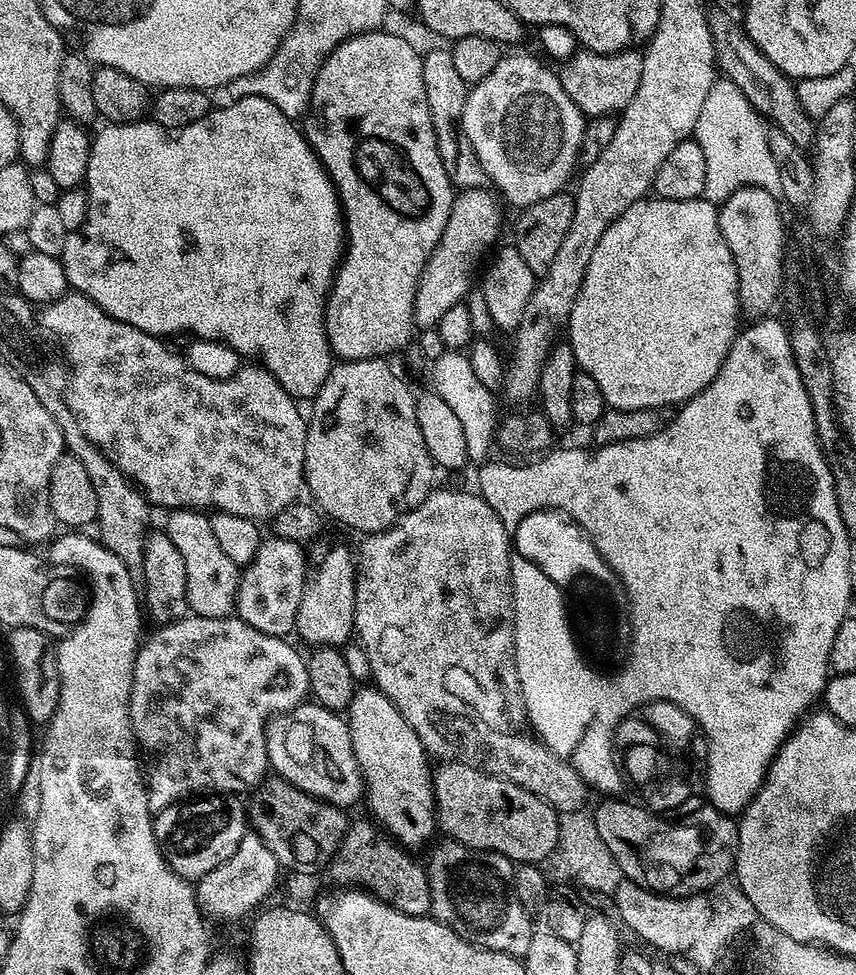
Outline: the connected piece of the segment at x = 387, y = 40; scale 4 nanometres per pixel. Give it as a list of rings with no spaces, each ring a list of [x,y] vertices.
[[[389,30],[363,32],[344,40],[326,58],[322,70],[318,70],[318,78],[314,82],[312,102],[302,120],[302,131],[309,146],[316,152],[317,161],[323,165],[340,197],[340,211],[344,213],[346,225],[346,251],[336,269],[336,281],[332,291],[328,293],[328,303],[324,306],[324,325],[328,335],[328,345],[341,361],[374,360],[391,357],[391,352],[404,348],[414,336],[412,315],[414,314],[415,291],[419,288],[419,278],[431,252],[438,246],[450,218],[454,197],[454,185],[446,174],[446,166],[442,162],[442,154],[438,148],[438,138],[434,132],[434,122],[430,120],[430,102],[426,102],[426,86],[422,82],[423,55],[404,36],[395,36]]]

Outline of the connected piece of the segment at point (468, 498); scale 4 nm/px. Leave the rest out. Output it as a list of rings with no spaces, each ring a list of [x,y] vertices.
[[[437,487],[429,492],[427,498],[417,508],[412,508],[409,512],[404,513],[385,532],[371,533],[365,539],[368,541],[361,546],[360,552],[358,548],[354,632],[358,637],[358,642],[364,647],[366,654],[370,658],[370,670],[372,671],[372,680],[375,687],[379,688],[382,694],[386,694],[386,698],[390,698],[390,702],[394,702],[394,706],[398,706],[402,718],[406,718],[406,722],[410,722],[414,734],[418,734],[425,752],[433,757],[444,755],[444,757],[447,757],[449,755],[447,752],[453,748],[454,751],[462,753],[463,759],[467,761],[472,757],[472,750],[474,750],[474,744],[476,744],[474,738],[472,738],[474,730],[472,730],[470,720],[468,720],[470,706],[474,704],[472,708],[478,712],[476,706],[480,706],[482,700],[476,700],[476,698],[478,696],[488,698],[488,686],[492,684],[490,682],[492,672],[486,672],[486,668],[498,668],[500,664],[504,666],[508,660],[516,660],[514,651],[514,609],[512,607],[512,593],[514,591],[512,560],[514,552],[510,547],[509,529],[504,527],[495,508],[491,508],[484,501],[483,496],[475,491],[472,491],[473,493],[455,492],[452,488],[439,488]]]

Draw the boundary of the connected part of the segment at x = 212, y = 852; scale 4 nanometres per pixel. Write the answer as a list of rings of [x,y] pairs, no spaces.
[[[204,794],[171,804],[155,813],[152,829],[160,852],[174,874],[195,882],[210,874],[210,870],[222,866],[222,862],[226,862],[230,854],[238,850],[246,835],[246,804],[240,800],[243,799],[236,794]]]

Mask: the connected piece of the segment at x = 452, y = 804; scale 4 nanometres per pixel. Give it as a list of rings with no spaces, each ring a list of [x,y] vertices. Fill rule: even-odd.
[[[449,759],[435,769],[436,819],[445,837],[478,850],[497,852],[508,860],[539,865],[557,851],[559,815],[540,796],[501,776],[490,776],[467,762]]]

